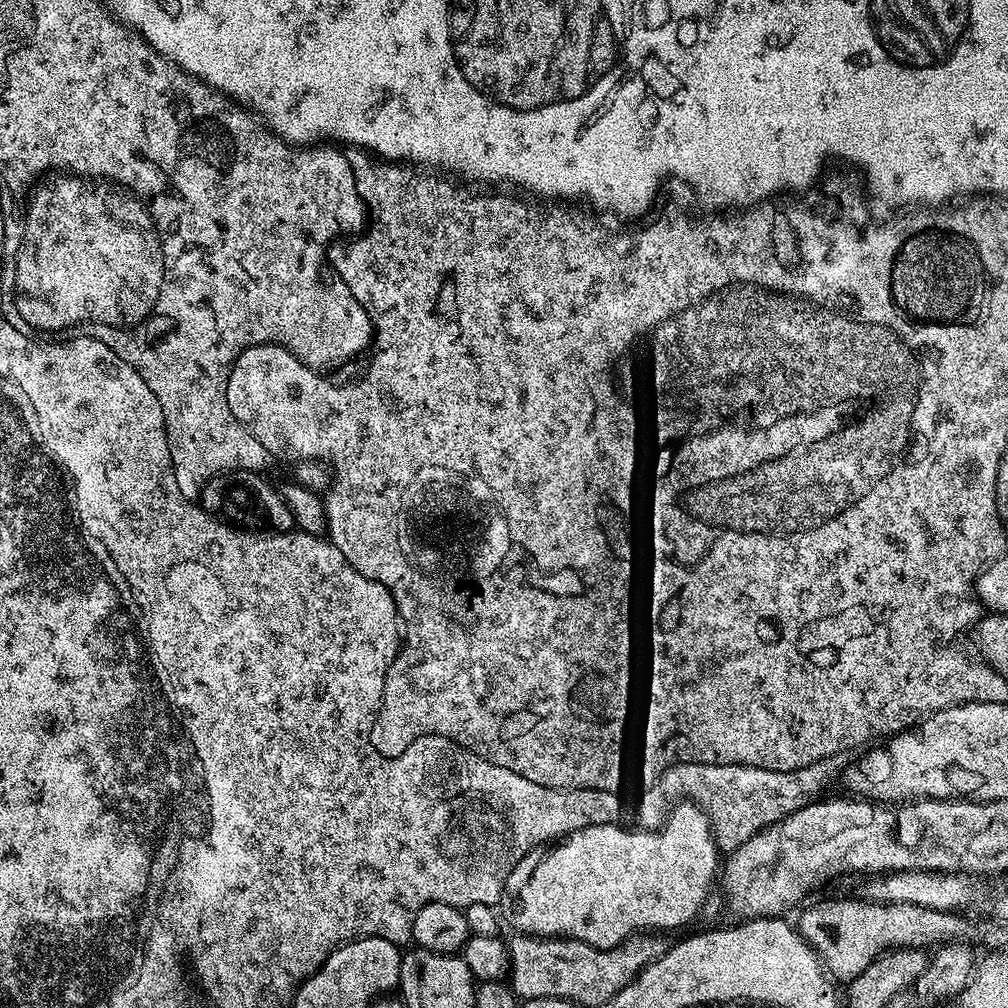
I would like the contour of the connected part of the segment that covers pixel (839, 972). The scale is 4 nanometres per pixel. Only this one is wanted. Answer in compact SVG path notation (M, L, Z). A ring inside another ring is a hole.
M867 898L826 900L801 914L798 931L837 981L851 982L889 950L923 949L924 944L943 946L968 936L970 922L968 924L964 916L967 915L919 908L913 904L877 904Z

